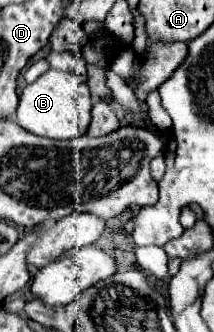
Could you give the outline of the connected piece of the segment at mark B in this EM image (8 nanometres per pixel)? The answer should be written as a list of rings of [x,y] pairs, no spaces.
[[[50,69],[38,81],[24,87],[16,109],[16,121],[20,127],[38,137],[70,141],[86,133],[90,125],[90,109],[92,109],[92,99],[88,85],[80,83],[72,73]]]

